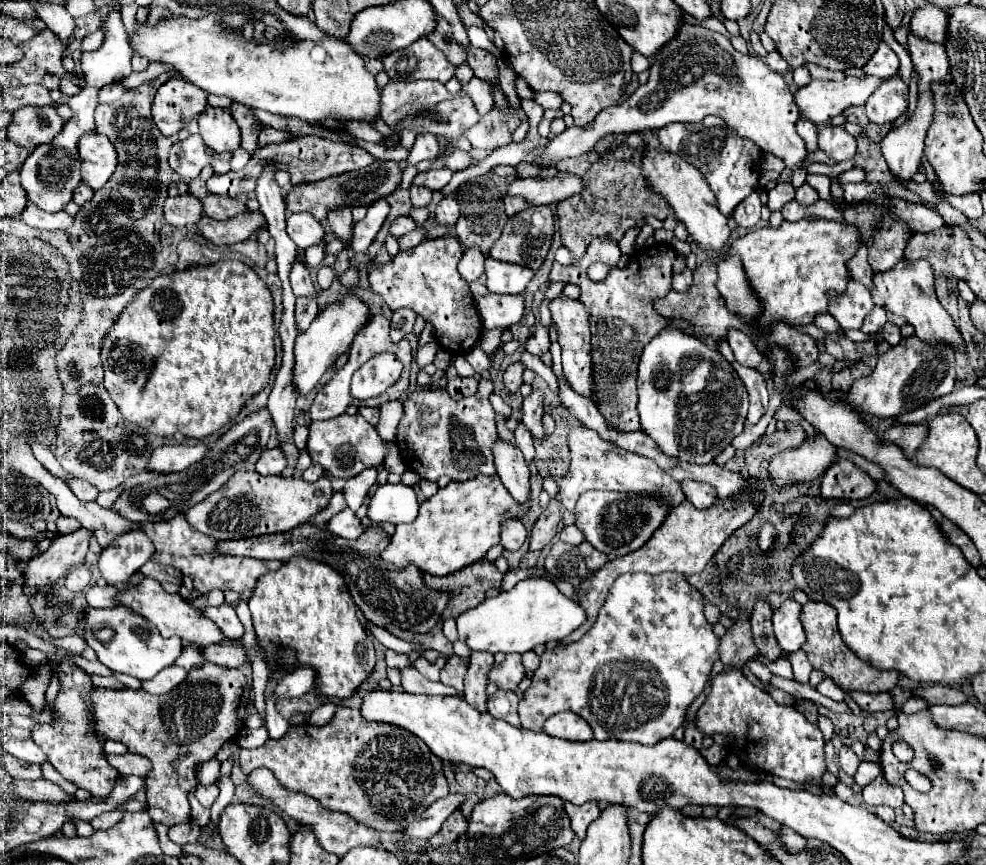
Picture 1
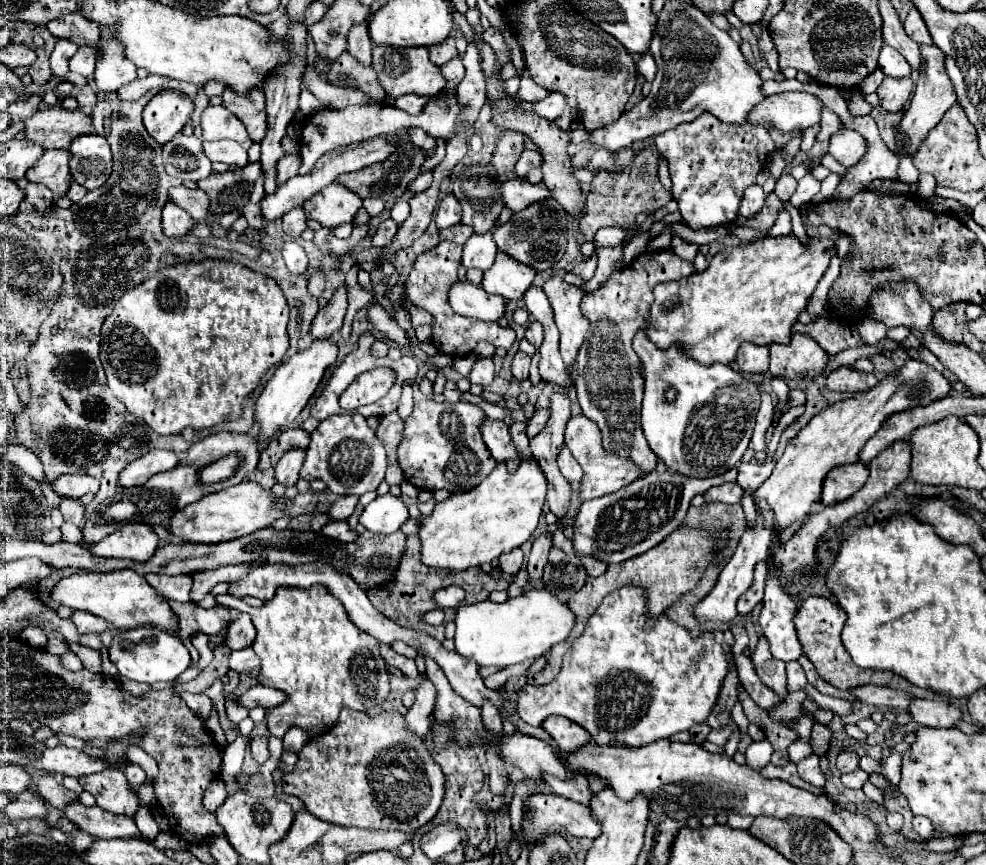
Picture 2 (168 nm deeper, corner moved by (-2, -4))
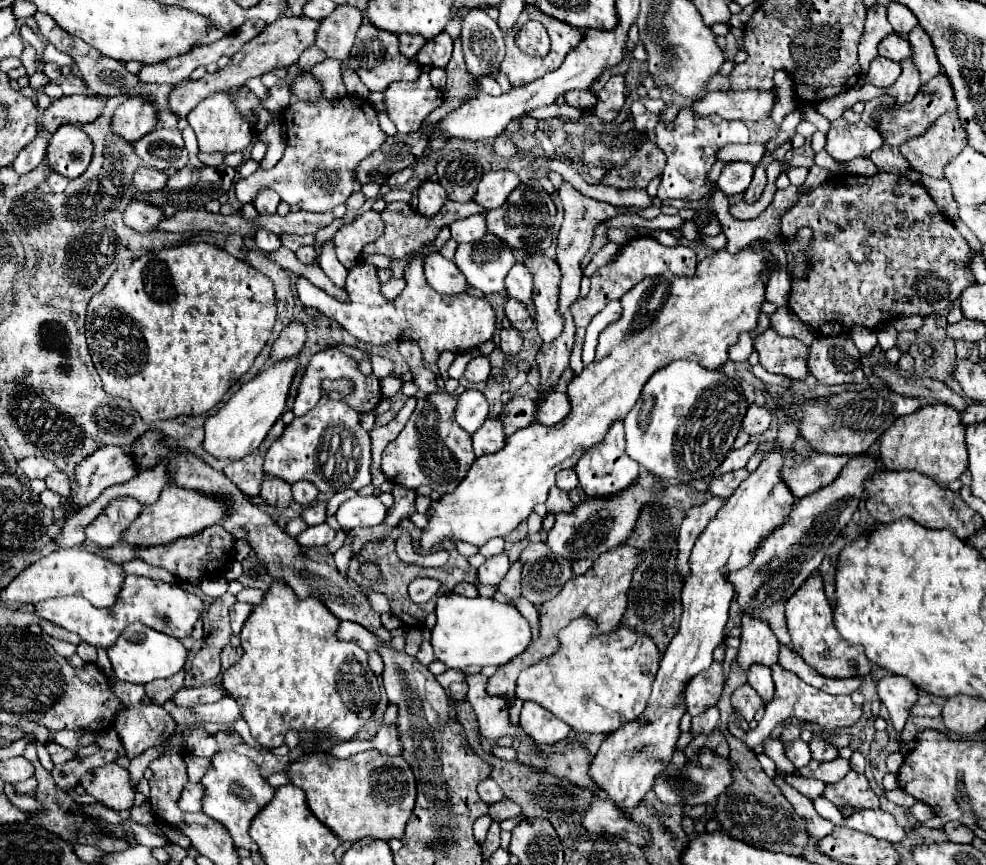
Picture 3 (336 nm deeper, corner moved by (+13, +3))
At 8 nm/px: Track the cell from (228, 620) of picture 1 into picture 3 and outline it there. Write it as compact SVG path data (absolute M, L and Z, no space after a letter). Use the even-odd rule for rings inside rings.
M128 575L124 579L124 589L120 591L120 597L116 599L116 605L112 609L96 609L94 605L88 605L88 601L84 601L82 597L60 597L60 599L52 599L52 601L42 601L42 603L36 603L34 609L36 609L36 613L40 613L40 617L44 617L68 631L78 633L82 637L82 641L108 649L116 641L116 637L122 633L122 629L136 621L160 631L160 633L172 635L176 639L190 637L194 623L200 619L200 615L204 611L204 603L198 595L188 593L180 585L168 585L168 583L162 583L156 579Z

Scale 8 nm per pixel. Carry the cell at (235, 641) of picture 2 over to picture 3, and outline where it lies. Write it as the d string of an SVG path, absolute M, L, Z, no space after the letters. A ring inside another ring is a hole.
M234 603L232 609L230 609L230 627L232 627L232 633L238 635L246 617L250 615L252 611L252 605L246 605L246 603Z

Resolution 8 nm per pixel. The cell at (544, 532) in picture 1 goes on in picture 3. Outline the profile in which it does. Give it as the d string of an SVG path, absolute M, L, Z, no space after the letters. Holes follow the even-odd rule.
M514 561L506 573L506 577L502 579L502 583L498 585L498 591L504 593L508 599L516 599L520 597L520 575L522 575L522 565L520 561Z

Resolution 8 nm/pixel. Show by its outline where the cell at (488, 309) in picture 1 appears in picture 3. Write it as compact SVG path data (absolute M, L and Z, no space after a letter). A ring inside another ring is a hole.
M430 253L426 257L424 273L426 273L428 285L440 295L458 297L462 293L468 293L470 285L460 273L460 269L452 261L444 259L440 253Z

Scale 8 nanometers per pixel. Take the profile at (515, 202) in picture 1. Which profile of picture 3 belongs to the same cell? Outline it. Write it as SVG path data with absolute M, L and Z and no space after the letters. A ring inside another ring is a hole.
M450 199L444 203L444 209L440 209L440 213L436 217L422 217L417 210L410 207L410 203L404 203L404 201L388 203L386 209L380 213L380 217L382 217L382 221L386 225L384 235L380 239L376 239L374 243L366 245L360 255L378 253L378 255L386 255L386 257L392 257L392 259L404 259L406 255L416 253L420 247L434 243L434 239L436 239L436 235L440 233L442 227L448 227L448 225L452 225L458 219L466 219L466 217L480 215L480 213L486 213L486 209L482 205L476 205L476 203L460 205L460 203L450 201Z

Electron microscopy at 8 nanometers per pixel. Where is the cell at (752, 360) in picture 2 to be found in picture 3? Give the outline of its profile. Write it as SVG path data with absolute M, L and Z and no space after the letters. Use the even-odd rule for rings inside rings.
M744 333L744 337L740 337L740 341L736 345L732 345L732 349L728 349L728 359L730 361L748 361L748 357L754 351L754 339L750 337L750 333Z

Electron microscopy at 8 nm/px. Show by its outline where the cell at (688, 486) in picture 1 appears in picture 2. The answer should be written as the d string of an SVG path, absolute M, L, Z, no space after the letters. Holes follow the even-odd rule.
M725 482L721 486L713 486L705 492L705 502L725 502L739 504L743 496L743 488L737 482Z

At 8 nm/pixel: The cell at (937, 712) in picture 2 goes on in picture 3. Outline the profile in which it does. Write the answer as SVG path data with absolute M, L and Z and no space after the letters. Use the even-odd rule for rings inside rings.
M892 675L892 677L884 677L878 683L878 695L880 695L880 701L886 705L886 709L890 713L892 725L896 729L899 751L903 753L903 756L906 756L910 750L901 743L899 735L908 715L910 715L910 709L918 701L918 691L916 691L916 687L912 687L912 683L908 679Z

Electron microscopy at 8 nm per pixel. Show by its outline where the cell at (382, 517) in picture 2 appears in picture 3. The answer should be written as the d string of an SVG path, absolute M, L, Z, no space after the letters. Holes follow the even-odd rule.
M356 495L354 499L348 499L340 505L340 509L336 511L336 519L344 529L376 527L384 521L386 511L388 509L376 495L370 495L370 497Z

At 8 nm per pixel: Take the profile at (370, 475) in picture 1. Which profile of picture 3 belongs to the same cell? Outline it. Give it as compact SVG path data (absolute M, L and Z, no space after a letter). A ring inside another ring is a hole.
M316 501L308 507L304 507L302 511L302 517L308 525L318 525L318 523L324 523L326 521L326 507L328 507L328 501Z

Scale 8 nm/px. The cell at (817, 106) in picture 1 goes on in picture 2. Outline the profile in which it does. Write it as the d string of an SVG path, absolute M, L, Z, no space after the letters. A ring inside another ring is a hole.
M783 92L765 96L763 104L751 110L751 124L767 122L771 128L797 134L821 120L821 102L807 92Z

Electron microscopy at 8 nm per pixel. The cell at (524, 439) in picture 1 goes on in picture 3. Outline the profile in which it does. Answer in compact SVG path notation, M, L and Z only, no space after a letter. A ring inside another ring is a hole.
M500 419L484 421L484 425L476 431L476 437L472 437L472 441L474 441L476 457L500 451L506 445L506 435L502 431L502 421Z

